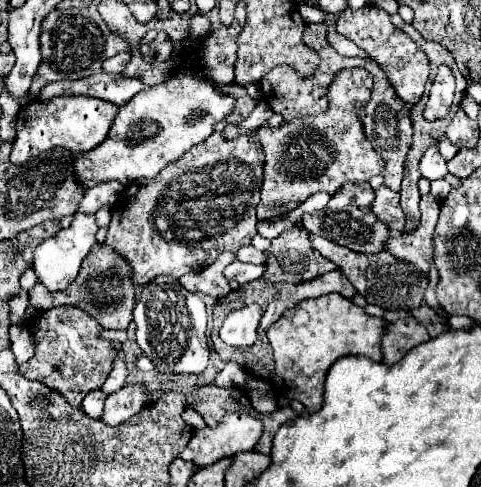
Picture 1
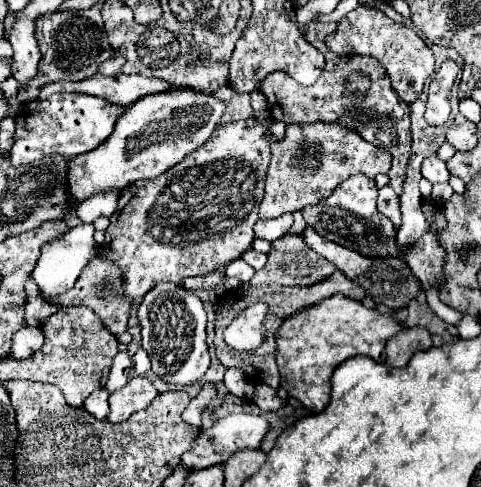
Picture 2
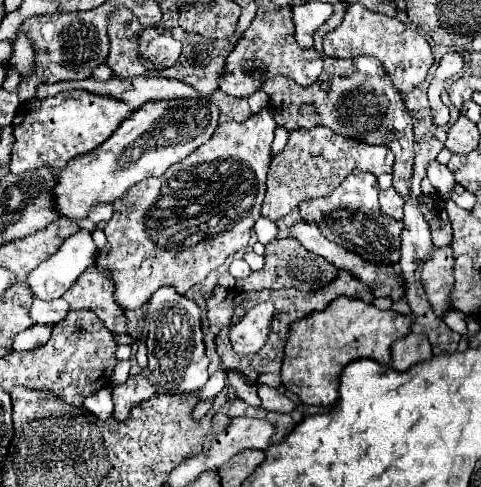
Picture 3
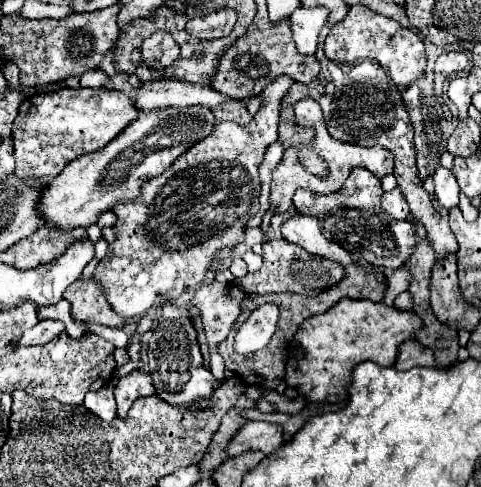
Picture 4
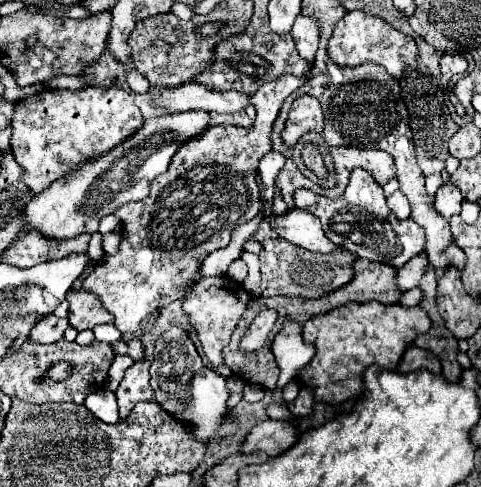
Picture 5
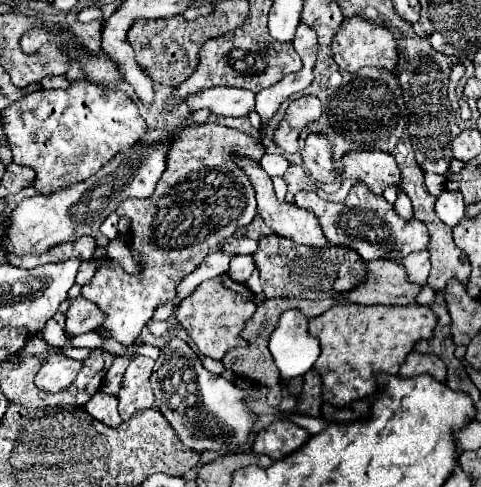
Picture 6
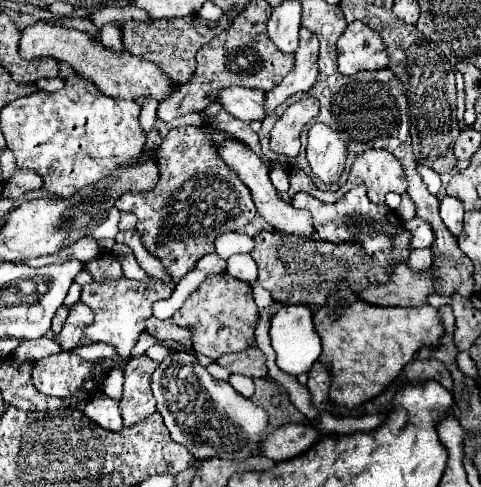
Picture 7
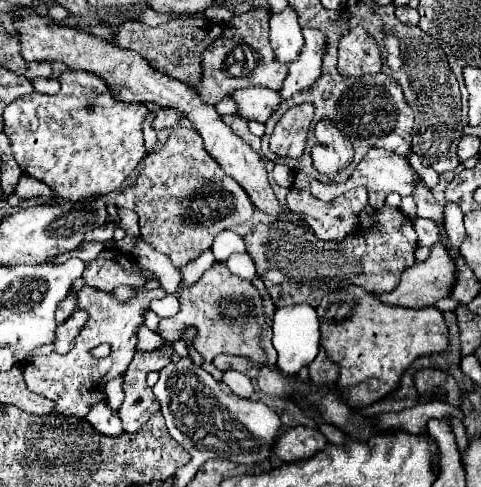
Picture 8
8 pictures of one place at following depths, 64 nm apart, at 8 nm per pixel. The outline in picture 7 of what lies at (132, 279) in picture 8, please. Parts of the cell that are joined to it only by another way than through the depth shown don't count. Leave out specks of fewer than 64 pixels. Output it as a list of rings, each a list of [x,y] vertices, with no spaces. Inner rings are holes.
[[[102,252],[96,257],[96,260],[90,260],[86,264],[86,272],[92,276],[94,282],[102,280],[116,280],[122,278],[122,264],[112,252]]]

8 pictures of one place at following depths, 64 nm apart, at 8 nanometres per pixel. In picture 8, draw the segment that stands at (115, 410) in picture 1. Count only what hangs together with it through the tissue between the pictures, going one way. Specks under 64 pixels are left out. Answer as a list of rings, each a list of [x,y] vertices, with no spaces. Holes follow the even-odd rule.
[[[162,344],[152,352],[136,352],[124,373],[123,391],[126,400],[118,412],[124,432],[138,432],[142,424],[160,408],[152,388],[146,384],[146,376],[152,370],[164,368],[174,354],[170,344]]]

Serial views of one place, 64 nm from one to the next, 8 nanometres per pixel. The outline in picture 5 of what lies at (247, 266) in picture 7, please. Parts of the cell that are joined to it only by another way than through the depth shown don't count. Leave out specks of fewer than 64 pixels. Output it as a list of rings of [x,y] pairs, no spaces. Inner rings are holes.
[[[242,258],[234,260],[230,264],[230,268],[228,268],[228,276],[234,278],[234,280],[238,280],[238,282],[242,282],[246,278],[246,274],[248,274],[248,268],[246,268],[246,262]]]

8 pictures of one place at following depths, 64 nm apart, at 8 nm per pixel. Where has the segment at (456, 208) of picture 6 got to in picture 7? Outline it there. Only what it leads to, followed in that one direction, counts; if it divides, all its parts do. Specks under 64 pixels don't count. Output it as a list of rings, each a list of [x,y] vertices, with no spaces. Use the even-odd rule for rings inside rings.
[[[446,196],[440,202],[440,216],[442,216],[444,224],[448,226],[448,230],[454,234],[454,238],[458,238],[460,236],[460,230],[462,230],[462,216],[464,216],[462,202],[458,198]]]

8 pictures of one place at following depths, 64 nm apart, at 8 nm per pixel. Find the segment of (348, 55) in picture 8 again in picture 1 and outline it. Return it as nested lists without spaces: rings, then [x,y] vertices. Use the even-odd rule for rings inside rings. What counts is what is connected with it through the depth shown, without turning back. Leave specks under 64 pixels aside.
[[[368,4],[360,10],[344,10],[342,16],[336,20],[336,32],[352,40],[358,48],[364,48],[364,52],[382,66],[396,94],[406,104],[414,106],[422,98],[424,84],[430,74],[430,60],[424,50],[402,28],[396,28],[392,24],[390,16],[382,8]]]

